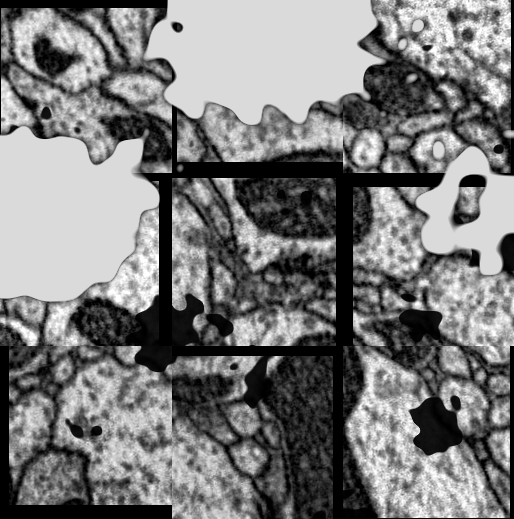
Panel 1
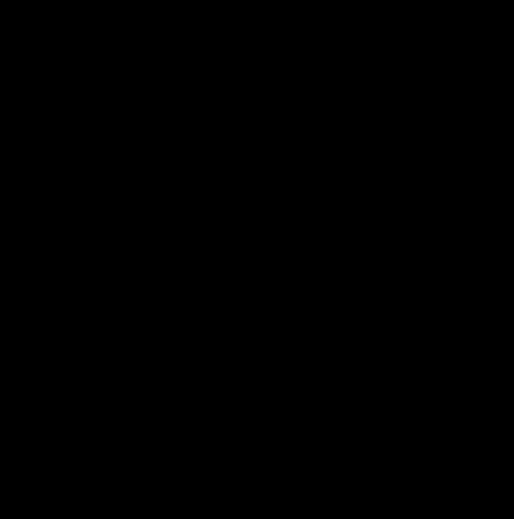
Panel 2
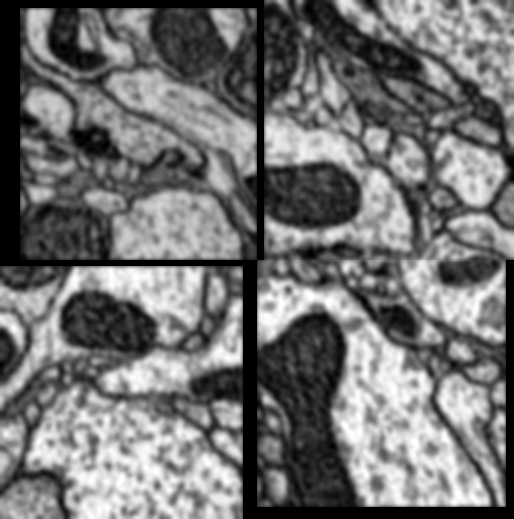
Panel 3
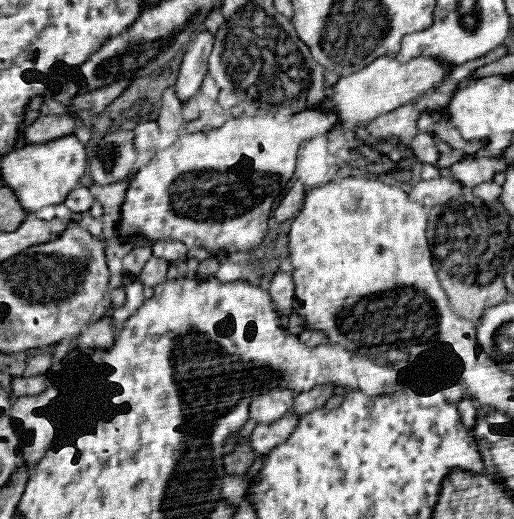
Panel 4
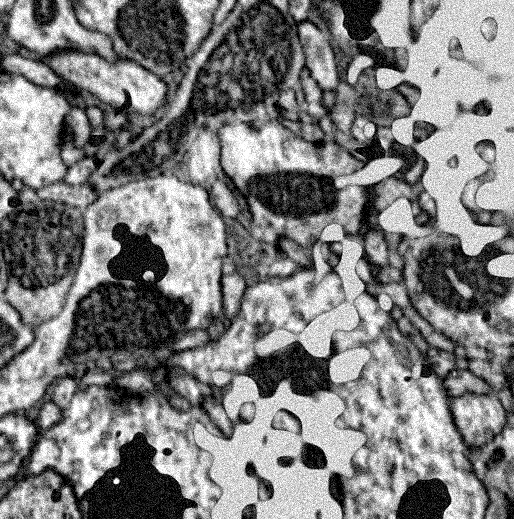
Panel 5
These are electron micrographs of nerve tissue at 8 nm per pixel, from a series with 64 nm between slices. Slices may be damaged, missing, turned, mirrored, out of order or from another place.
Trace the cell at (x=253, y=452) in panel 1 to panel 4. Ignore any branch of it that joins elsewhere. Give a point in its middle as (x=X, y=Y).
(x=265, y=437)

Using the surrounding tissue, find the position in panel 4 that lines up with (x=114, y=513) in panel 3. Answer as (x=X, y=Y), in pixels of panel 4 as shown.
(x=384, y=507)

